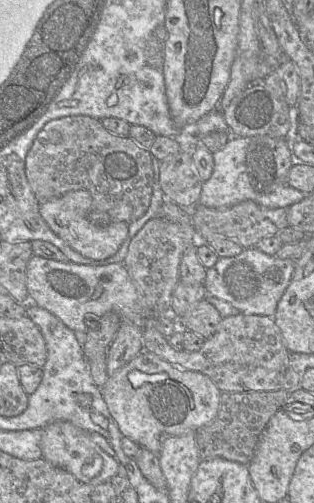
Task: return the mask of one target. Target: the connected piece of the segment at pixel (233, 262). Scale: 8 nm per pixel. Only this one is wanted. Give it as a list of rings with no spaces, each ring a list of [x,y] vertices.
[[[252,247],[234,257],[219,257],[214,266],[207,269],[204,286],[213,297],[224,300],[245,315],[261,315],[273,318],[277,304],[289,286],[296,260],[280,259]]]

